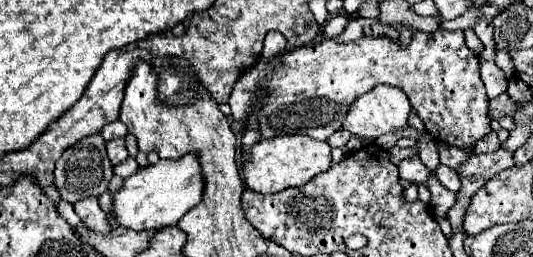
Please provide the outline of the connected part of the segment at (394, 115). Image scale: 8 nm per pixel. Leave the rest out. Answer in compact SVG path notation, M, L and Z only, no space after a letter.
M374 86L364 96L356 98L348 108L342 128L366 140L376 140L382 134L408 126L410 102L402 90Z

